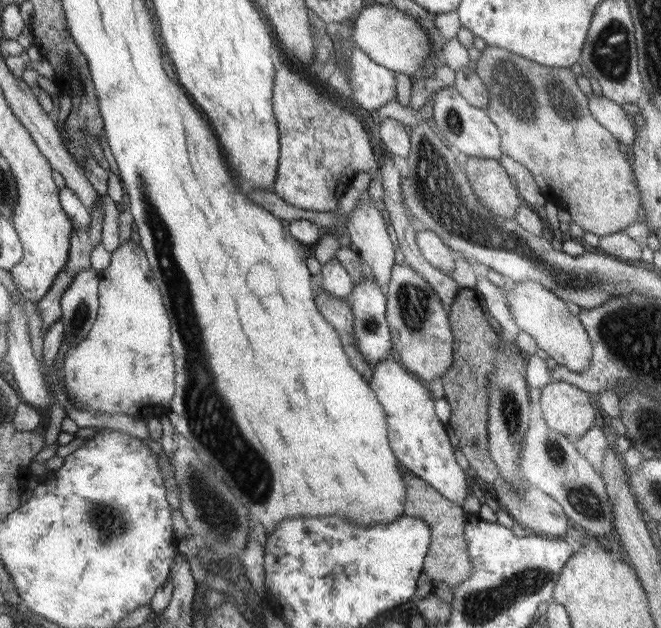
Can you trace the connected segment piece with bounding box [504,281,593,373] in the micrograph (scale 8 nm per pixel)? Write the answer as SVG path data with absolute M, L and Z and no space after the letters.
M508 281L504 290L506 290L506 305L520 331L530 335L539 348L547 352L550 358L554 358L558 365L566 366L577 373L590 368L593 357L592 343L581 321L570 312L566 302L535 281L524 283Z

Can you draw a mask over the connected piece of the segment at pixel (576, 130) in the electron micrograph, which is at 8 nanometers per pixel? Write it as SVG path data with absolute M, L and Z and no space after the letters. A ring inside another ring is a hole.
M487 46L476 63L477 75L489 90L486 112L499 128L503 154L531 172L548 201L571 214L572 221L585 232L598 237L622 232L637 222L641 193L628 156L620 151L616 137L592 116L589 99L578 87L570 68L544 66L496 46Z

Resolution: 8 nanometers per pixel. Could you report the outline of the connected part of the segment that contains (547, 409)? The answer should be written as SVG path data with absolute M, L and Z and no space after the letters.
M567 382L548 383L542 389L540 406L548 428L571 439L584 436L597 419L590 394Z

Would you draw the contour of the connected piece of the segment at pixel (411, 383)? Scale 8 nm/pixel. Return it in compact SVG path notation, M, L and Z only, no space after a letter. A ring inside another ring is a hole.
M392 356L377 362L368 383L387 414L389 444L400 464L462 507L469 495L466 474L464 468L456 463L455 448L450 442L447 426L435 413L435 400L426 384Z

